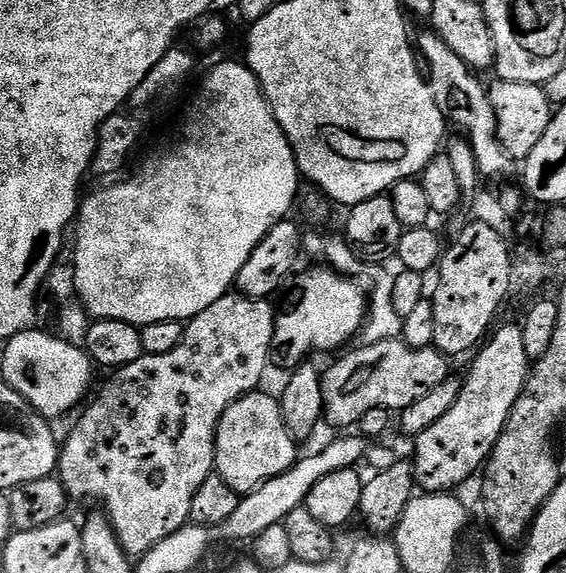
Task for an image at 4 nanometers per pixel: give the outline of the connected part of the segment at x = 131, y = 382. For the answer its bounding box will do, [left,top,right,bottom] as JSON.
[58,294,278,557]

